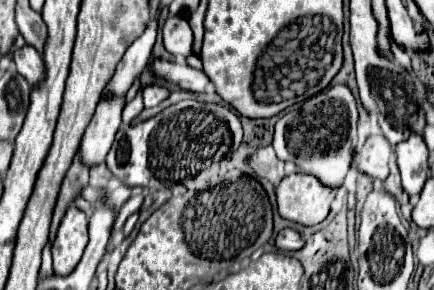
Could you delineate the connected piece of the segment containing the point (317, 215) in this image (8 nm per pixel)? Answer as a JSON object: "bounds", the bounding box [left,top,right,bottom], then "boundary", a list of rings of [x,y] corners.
{"bounds":[276,174,338,226],"boundary":[[[290,174],[276,186],[280,216],[302,226],[316,226],[326,220],[336,192],[338,188],[326,188],[316,176]]]}

